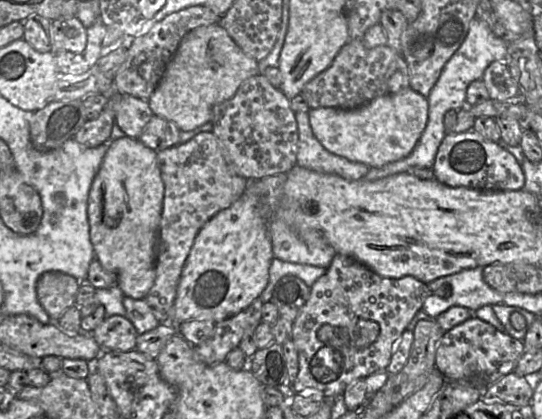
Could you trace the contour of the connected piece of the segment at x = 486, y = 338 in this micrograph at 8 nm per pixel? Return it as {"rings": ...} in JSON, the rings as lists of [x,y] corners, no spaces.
{"rings":[[[471,316],[445,332],[436,349],[436,368],[447,380],[472,383],[482,390],[513,372],[524,353],[522,340],[500,332],[493,325]]]}

